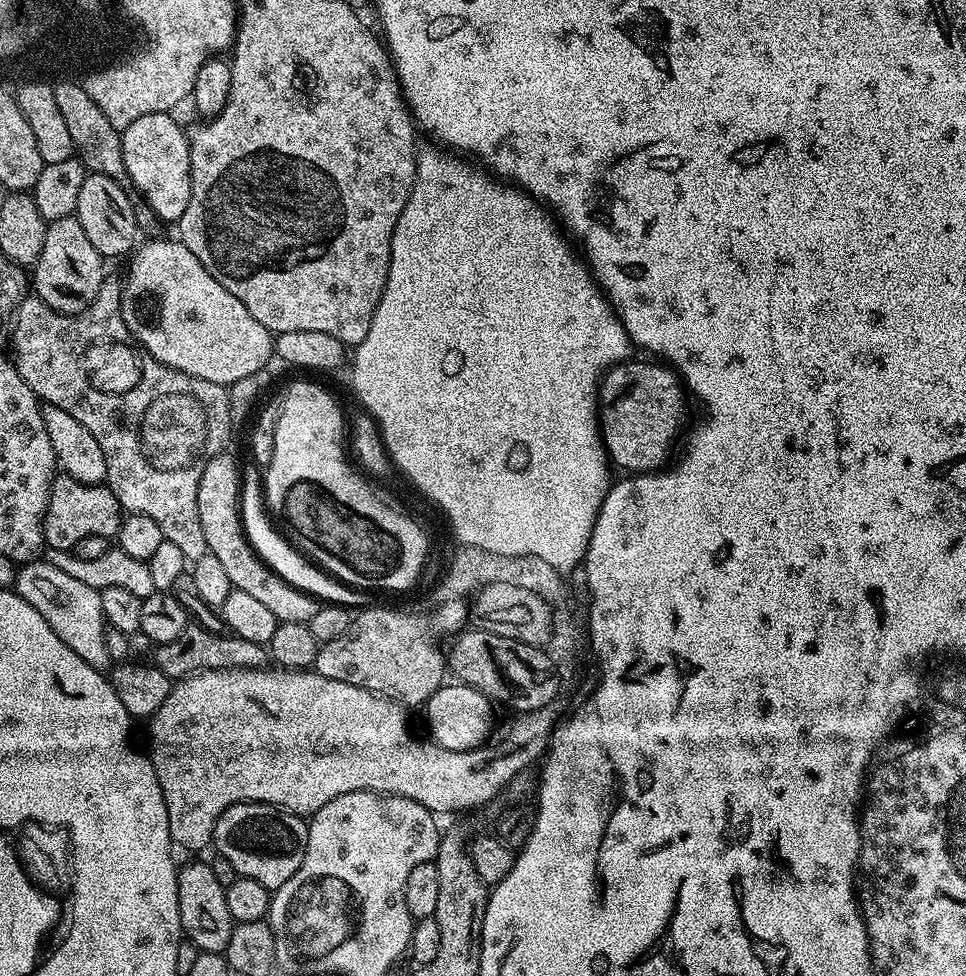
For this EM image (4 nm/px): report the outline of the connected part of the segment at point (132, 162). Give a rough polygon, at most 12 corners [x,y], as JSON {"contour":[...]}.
{"contour":[[175,115],[122,132],[132,188],[157,221],[190,206],[190,136]]}

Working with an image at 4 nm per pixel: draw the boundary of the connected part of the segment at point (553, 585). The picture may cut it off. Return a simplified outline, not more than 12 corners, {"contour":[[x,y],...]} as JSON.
{"contour":[[461,545],[432,592],[437,605],[506,582],[565,612],[563,577],[536,555]]}

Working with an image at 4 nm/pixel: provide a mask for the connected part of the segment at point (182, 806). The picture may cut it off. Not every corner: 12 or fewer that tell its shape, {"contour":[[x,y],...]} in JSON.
{"contour":[[279,666],[196,672],[147,721],[173,845],[235,804],[488,804],[555,707],[446,750],[395,700]]}

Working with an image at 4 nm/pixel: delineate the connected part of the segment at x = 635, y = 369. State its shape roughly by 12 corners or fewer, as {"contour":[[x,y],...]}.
{"contour":[[629,358],[603,373],[598,423],[628,474],[669,463],[685,385]]}

